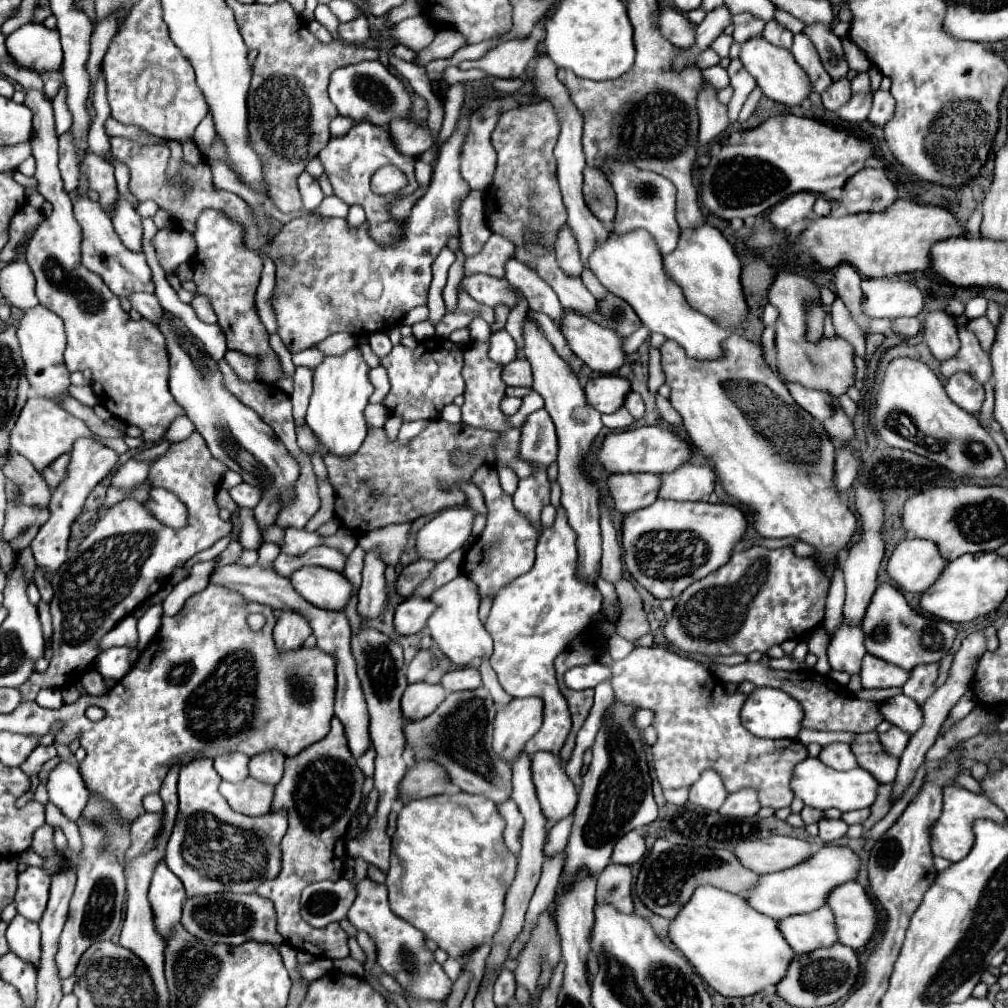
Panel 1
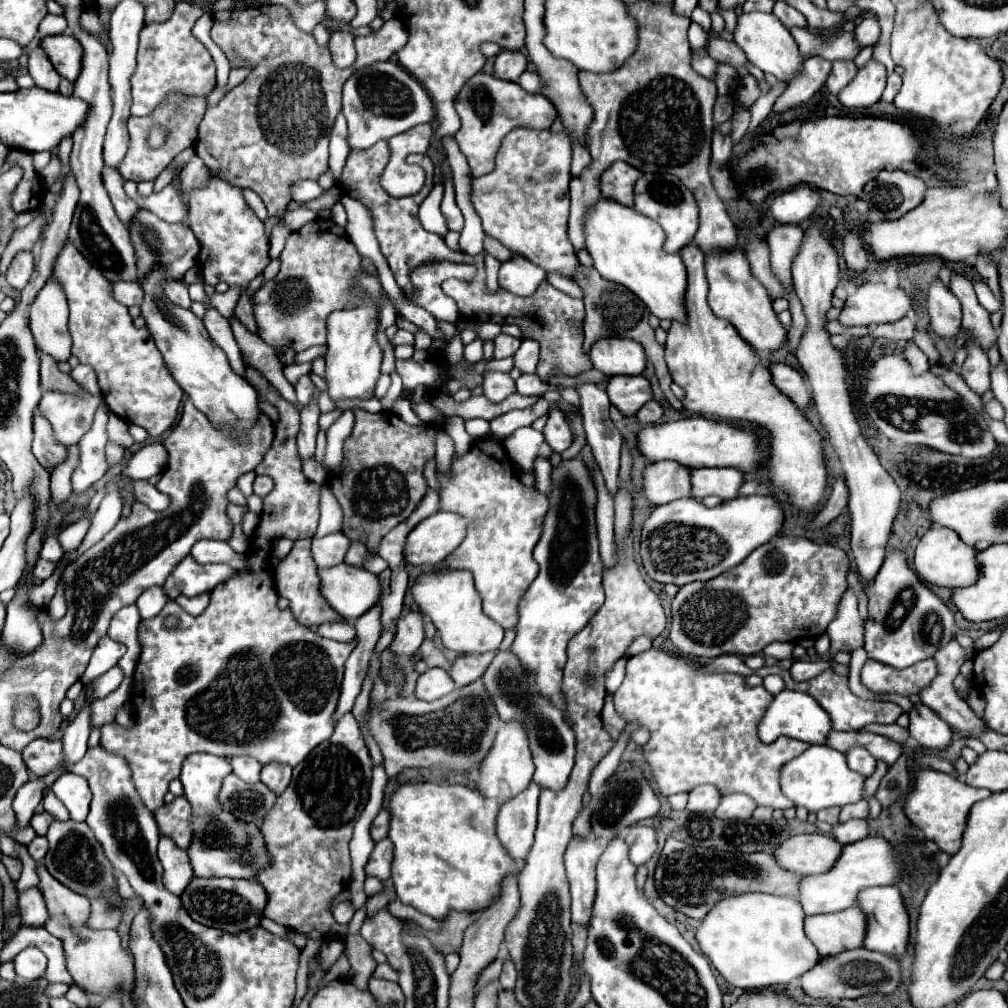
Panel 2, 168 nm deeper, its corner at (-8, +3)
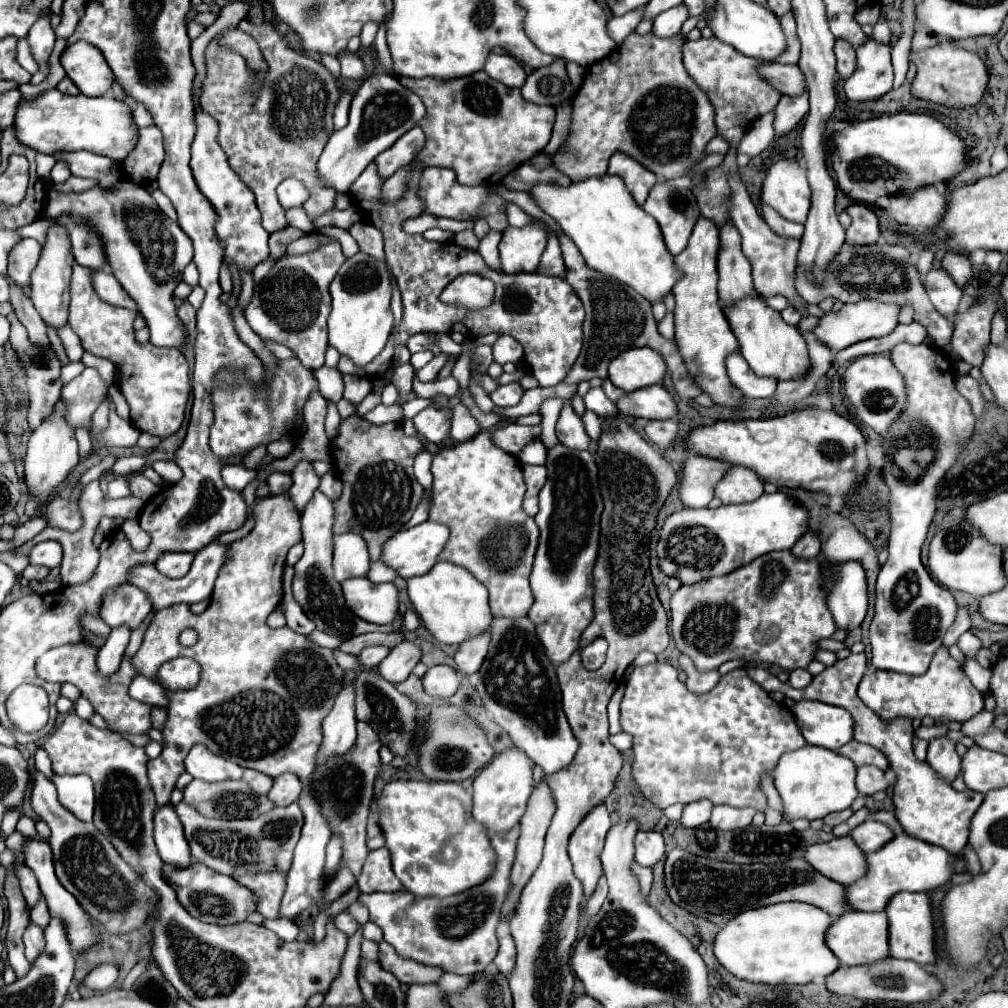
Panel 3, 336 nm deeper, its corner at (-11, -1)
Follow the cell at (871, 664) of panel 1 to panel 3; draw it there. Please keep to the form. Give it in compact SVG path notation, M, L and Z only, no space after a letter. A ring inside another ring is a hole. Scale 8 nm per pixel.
M944 645L936 651L924 675L914 677L914 675L898 675L894 671L868 671L858 685L858 697L884 721L892 721L896 717L908 717L908 719L932 717L934 721L950 719L964 723L966 719L978 715L984 709L984 695L970 683L960 663L950 657Z

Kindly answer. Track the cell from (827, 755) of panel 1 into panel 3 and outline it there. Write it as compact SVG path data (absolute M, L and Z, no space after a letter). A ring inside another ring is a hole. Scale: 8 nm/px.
M858 767L858 775L856 775L856 787L862 795L874 795L878 791L886 791L888 789L888 781L884 777L884 773L878 767Z

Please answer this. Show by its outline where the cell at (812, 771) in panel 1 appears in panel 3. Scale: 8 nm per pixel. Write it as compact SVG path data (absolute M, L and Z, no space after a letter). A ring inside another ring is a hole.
M806 745L798 751L790 751L782 755L778 765L772 771L774 785L780 793L782 807L784 807L784 819L794 821L798 817L804 819L824 819L828 813L842 811L852 805L852 801L858 797L858 789L854 785L856 767L850 763L850 759L842 757L836 751Z

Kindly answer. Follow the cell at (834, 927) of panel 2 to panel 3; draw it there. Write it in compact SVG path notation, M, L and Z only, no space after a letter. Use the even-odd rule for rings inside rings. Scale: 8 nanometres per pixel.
M846 913L838 917L826 933L826 945L842 965L870 965L890 957L888 947L888 917L886 913Z

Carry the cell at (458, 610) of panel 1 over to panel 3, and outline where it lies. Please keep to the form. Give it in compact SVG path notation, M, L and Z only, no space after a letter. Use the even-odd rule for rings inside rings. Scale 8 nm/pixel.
M438 561L426 575L408 579L408 595L418 617L422 619L422 625L438 643L460 645L490 627L492 613L486 601L486 587L482 587L470 571L454 563Z

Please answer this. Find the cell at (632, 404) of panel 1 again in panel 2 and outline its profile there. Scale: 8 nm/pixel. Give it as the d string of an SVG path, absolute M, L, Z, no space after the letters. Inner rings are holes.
M651 399L651 403L643 405L637 413L637 419L643 423L643 425L653 425L653 423L659 423L661 421L661 415L663 415L663 409L657 401Z

